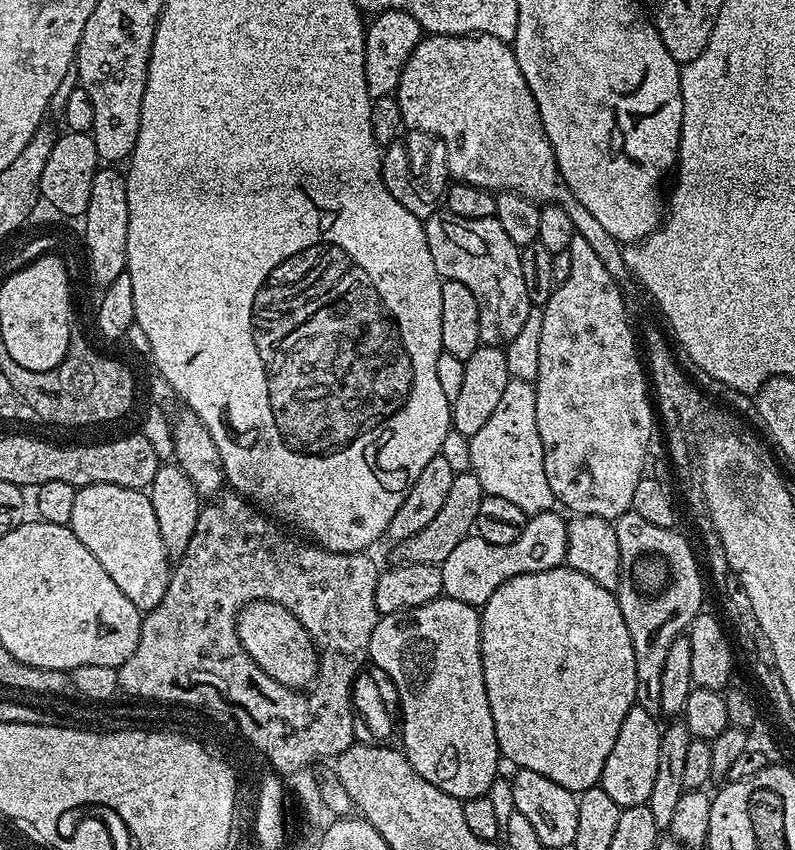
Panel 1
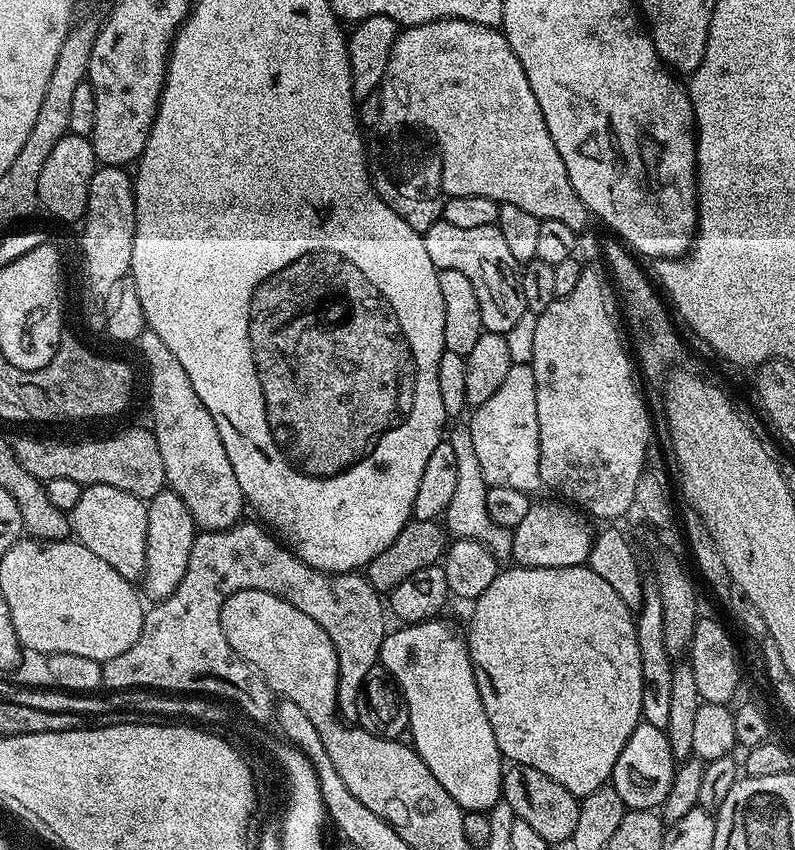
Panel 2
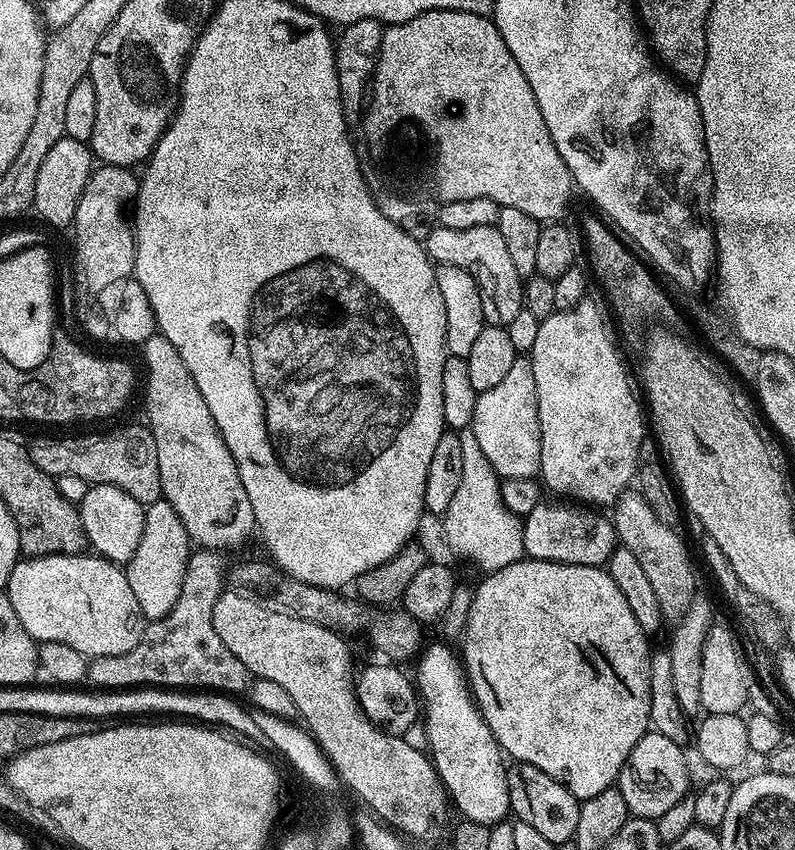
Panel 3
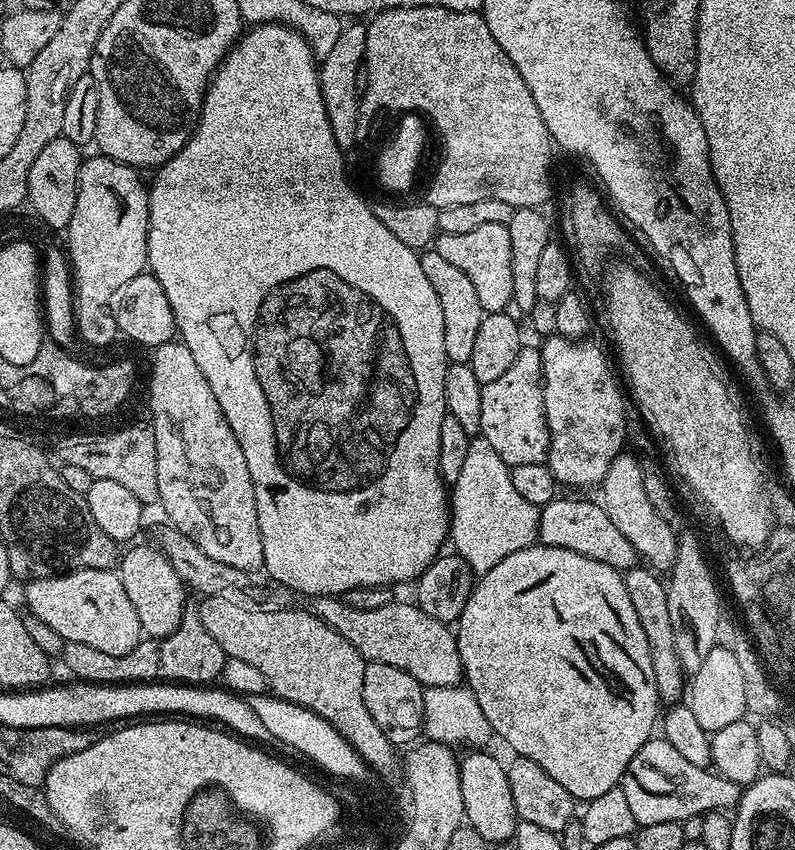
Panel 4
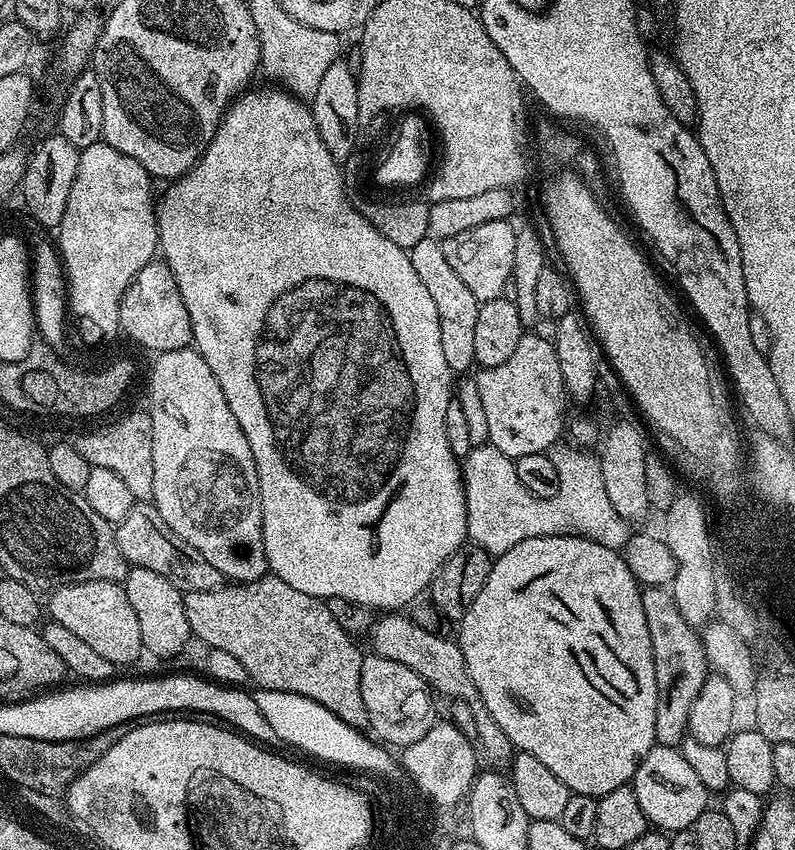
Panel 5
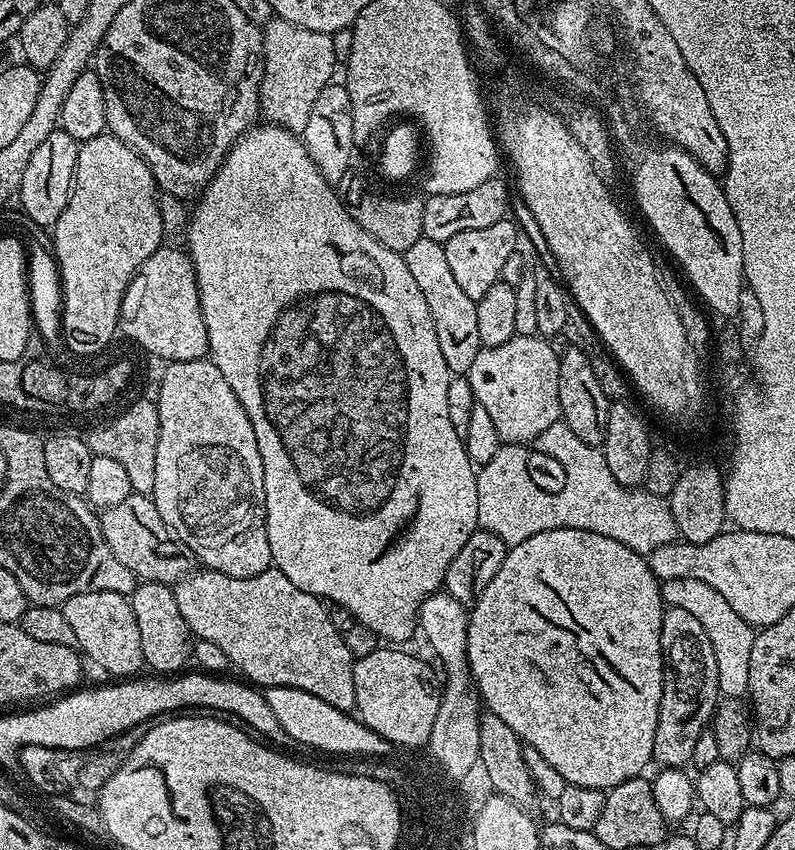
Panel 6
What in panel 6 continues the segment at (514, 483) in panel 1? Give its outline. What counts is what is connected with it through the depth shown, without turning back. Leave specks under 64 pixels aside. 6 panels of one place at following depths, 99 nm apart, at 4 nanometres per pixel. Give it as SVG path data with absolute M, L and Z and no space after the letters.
M539 334L535 336L514 335L506 342L502 342L502 346L481 347L466 375L474 390L476 403L488 411L503 443L527 446L531 440L536 440L539 436L543 437L547 434L550 426L554 426L554 422L561 419L560 403L558 402L559 365L559 355L552 351L548 340Z

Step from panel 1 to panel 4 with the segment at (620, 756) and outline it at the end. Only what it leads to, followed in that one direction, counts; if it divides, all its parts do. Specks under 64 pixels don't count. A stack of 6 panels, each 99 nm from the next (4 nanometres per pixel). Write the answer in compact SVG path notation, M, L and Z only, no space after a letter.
M654 736L643 744L638 754L631 759L630 766L624 772L620 787L626 795L626 802L633 811L639 827L654 825L655 823L674 822L683 823L690 817L703 816L710 811L733 811L742 791L741 785L722 778L711 769L691 765L689 761L674 746L664 740L662 736Z

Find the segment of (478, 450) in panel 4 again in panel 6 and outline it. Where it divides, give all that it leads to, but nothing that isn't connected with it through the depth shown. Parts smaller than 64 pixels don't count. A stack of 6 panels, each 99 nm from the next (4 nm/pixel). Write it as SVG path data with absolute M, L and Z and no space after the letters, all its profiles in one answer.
M564 419L556 420L546 436L552 439L546 444L546 450L558 458L562 470L566 470L566 486L562 486L558 494L538 490L522 467L521 445L501 443L498 454L494 454L490 462L479 465L476 473L478 525L483 531L502 538L504 544L511 546L546 530L590 530L614 538L614 542L622 542L622 546L641 554L653 552L658 546L677 539L676 523L665 497L650 494L642 486L628 488L620 484L614 474L610 474L603 451L595 444L582 442Z

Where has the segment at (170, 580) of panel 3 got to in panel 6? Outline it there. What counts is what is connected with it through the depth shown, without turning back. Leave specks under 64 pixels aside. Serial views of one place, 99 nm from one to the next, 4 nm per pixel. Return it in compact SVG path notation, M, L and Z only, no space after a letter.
M140 582L137 583L136 589L132 591L130 599L134 610L134 619L138 621L138 638L142 638L142 654L144 655L145 665L149 669L152 667L156 671L153 673L156 674L179 673L185 667L183 664L192 660L194 637L186 626L186 618L182 618L182 613L178 611L175 591L167 584Z

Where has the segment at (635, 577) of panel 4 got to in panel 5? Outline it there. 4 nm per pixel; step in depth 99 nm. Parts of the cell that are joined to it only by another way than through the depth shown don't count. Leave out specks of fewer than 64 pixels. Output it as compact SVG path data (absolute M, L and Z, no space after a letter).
M648 586L641 591L646 610L646 630L650 630L650 646L654 654L654 674L658 686L658 706L654 718L657 745L679 745L688 736L690 709L710 674L701 633L682 618L682 610L672 597L671 587Z

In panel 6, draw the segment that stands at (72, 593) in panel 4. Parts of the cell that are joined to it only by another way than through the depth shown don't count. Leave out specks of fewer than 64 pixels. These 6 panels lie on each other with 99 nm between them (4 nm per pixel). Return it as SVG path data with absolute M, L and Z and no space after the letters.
M87 592L86 594L74 594L62 605L62 611L66 614L66 622L74 630L76 648L85 657L88 656L104 672L109 672L112 678L132 678L137 675L139 668L145 667L144 655L142 654L142 638L138 638L138 621L134 619L132 601L122 594L113 592Z

